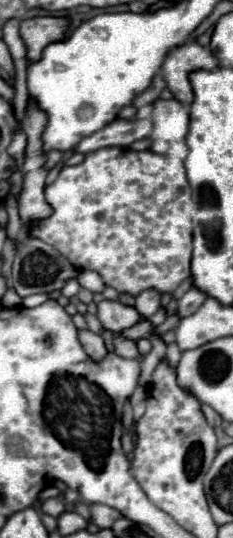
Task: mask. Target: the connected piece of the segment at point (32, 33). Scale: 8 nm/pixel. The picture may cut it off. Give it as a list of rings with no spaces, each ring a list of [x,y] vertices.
[[[44,16],[44,18],[28,18],[28,20],[24,20],[22,26],[20,26],[20,36],[22,36],[22,40],[28,46],[28,60],[38,60],[40,54],[42,54],[42,50],[50,42],[56,42],[58,38],[64,38],[64,32],[66,32],[66,20],[64,18]]]

